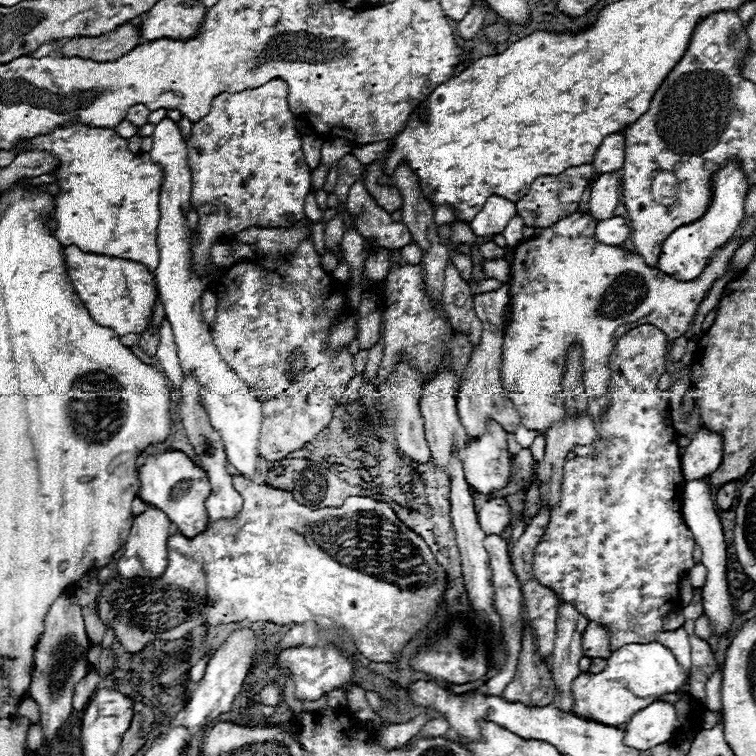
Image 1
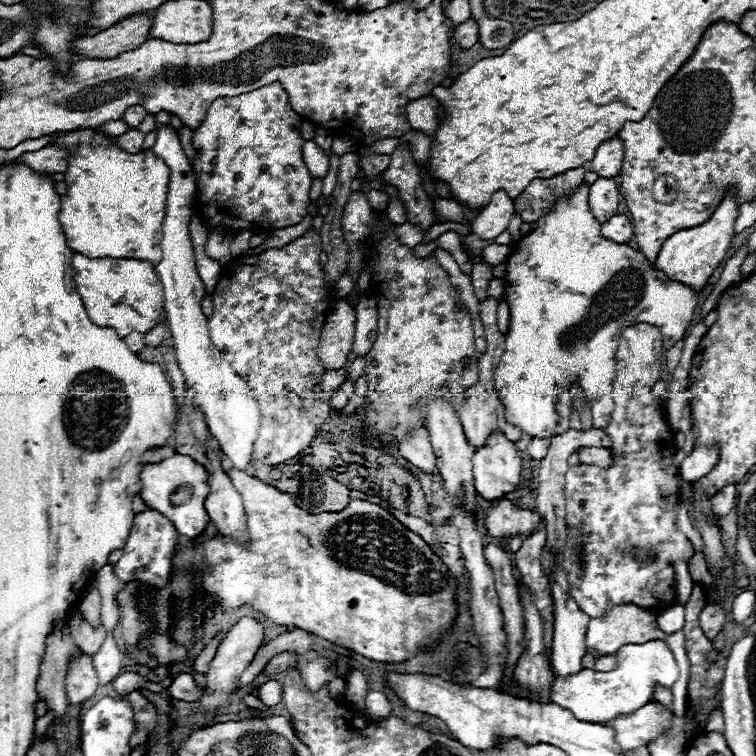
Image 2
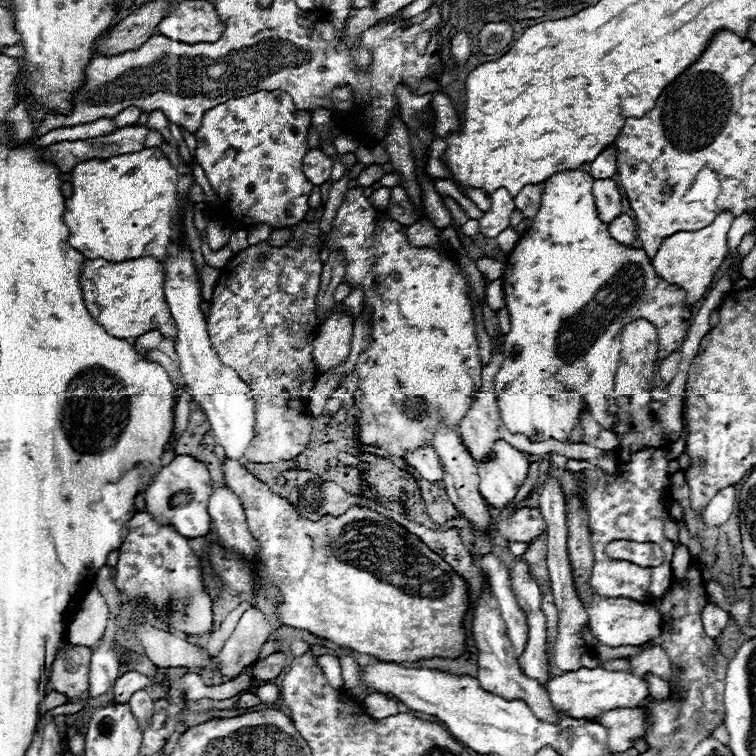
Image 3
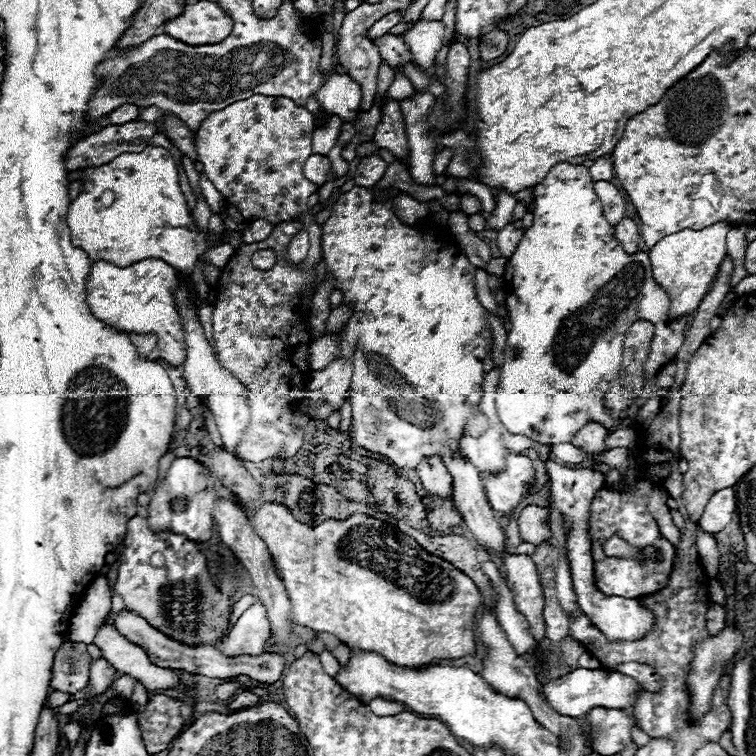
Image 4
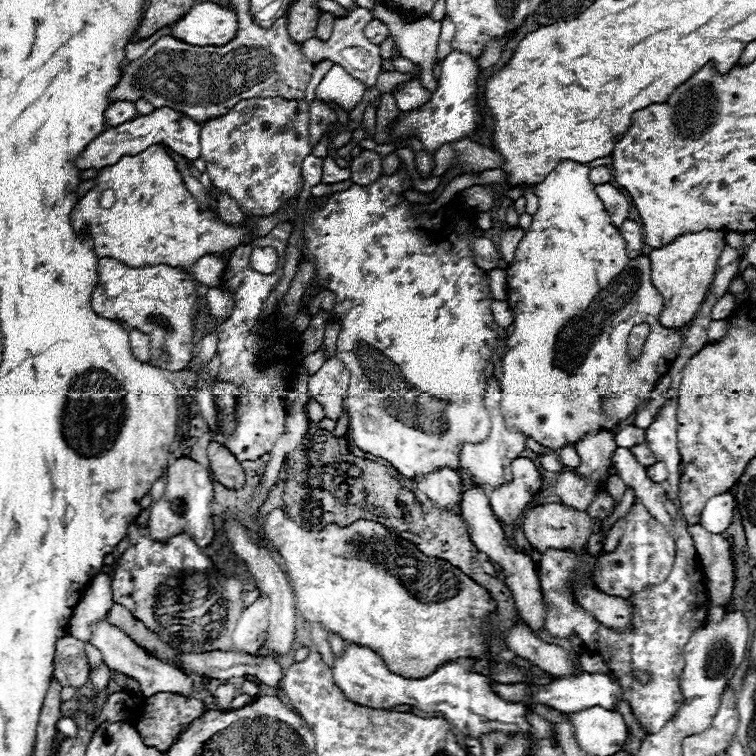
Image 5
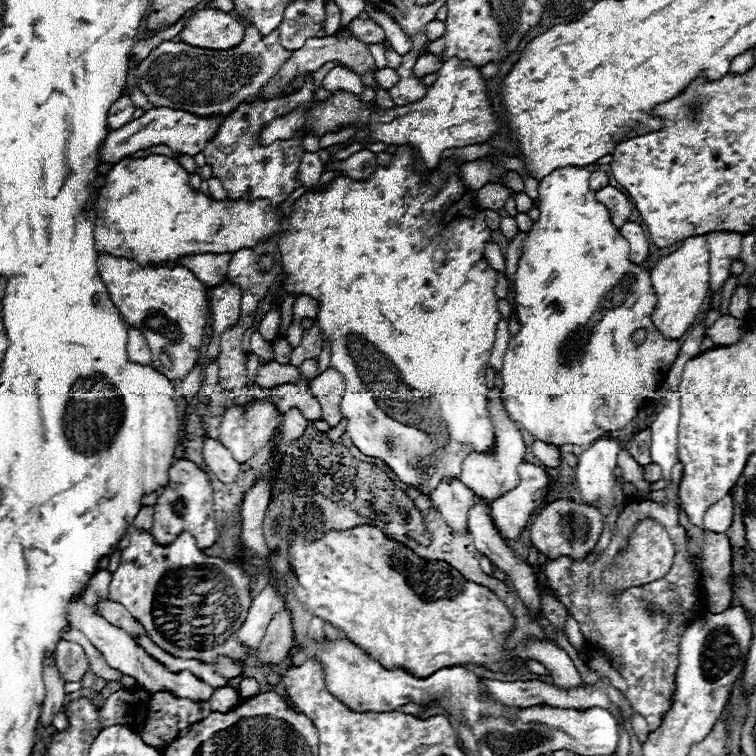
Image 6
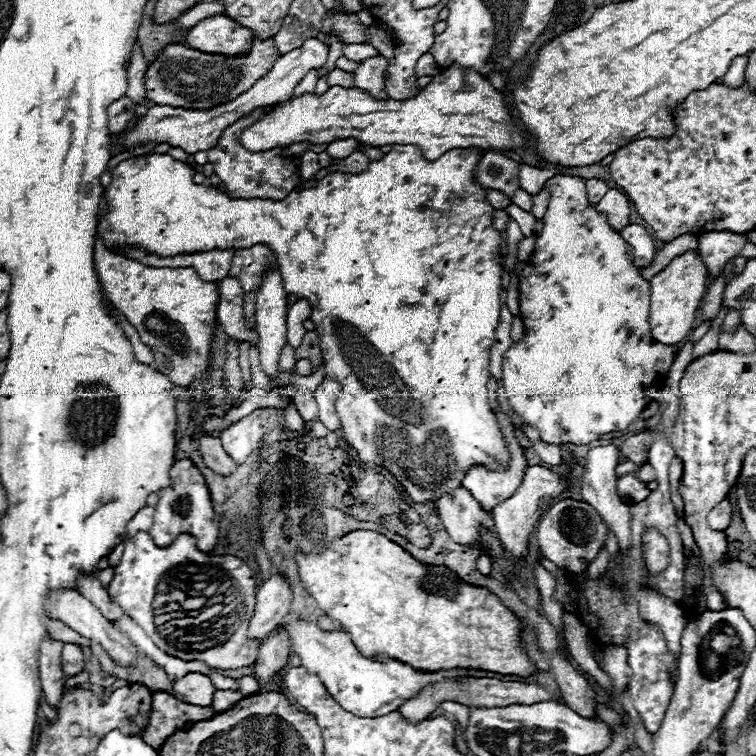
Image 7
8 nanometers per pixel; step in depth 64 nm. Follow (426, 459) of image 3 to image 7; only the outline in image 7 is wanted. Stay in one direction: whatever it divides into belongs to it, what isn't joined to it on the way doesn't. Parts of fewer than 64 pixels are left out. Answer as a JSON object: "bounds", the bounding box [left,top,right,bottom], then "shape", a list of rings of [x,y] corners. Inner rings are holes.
{"bounds":[434,486,494,550],"shape":[[[464,486],[456,488],[452,496],[440,496],[434,504],[438,508],[444,528],[448,530],[454,542],[482,550],[478,540],[478,524],[482,522],[484,526],[494,528],[494,520],[490,518],[490,514],[482,512],[480,504]]]}

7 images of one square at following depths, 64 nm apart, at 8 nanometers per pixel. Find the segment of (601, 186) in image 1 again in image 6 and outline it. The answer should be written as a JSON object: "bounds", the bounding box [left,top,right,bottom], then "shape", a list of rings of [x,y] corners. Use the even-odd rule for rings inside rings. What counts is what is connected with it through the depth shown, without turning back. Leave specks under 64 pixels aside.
{"bounds":[596,186,632,228],"shape":[[[606,186],[596,192],[596,198],[610,212],[610,220],[616,228],[620,228],[624,222],[628,222],[628,216],[632,212],[632,204],[620,190],[616,190],[614,186]]]}

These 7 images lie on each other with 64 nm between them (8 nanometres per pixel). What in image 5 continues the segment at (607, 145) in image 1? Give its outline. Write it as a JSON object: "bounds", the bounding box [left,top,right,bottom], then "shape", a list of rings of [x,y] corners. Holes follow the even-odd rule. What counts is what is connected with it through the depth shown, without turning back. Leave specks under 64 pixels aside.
{"bounds":[590,166,612,186],"shape":[[[596,166],[596,168],[590,170],[590,180],[592,180],[594,186],[596,184],[606,184],[606,182],[612,180],[612,174],[610,174],[608,166]]]}

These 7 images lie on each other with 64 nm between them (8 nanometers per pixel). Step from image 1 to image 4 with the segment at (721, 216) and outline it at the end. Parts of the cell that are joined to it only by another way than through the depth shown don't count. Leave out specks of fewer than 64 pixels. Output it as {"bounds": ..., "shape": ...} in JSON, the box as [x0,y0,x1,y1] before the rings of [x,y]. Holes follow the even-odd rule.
{"bounds":[648,222,730,316],"shape":[[[716,222],[698,232],[676,232],[662,238],[648,254],[652,262],[654,280],[672,296],[672,316],[688,316],[702,302],[714,276],[726,258],[726,234],[730,230],[728,222]]]}

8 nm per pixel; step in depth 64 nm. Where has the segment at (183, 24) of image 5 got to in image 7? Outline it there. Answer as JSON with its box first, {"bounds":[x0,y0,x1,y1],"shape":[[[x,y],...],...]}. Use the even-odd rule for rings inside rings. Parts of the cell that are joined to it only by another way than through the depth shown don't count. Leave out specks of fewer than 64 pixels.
{"bounds":[184,14,252,56],"shape":[[[214,14],[192,26],[184,40],[190,48],[202,52],[234,56],[250,50],[252,32],[224,14]]]}

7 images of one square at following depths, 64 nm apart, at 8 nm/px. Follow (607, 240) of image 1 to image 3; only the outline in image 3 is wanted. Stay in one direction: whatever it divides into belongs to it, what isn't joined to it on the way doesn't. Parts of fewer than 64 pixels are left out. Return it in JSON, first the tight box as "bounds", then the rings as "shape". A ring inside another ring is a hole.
{"bounds":[608,214,636,246],"shape":[[[626,214],[614,218],[614,220],[608,224],[608,232],[610,232],[610,236],[612,236],[616,242],[620,242],[620,244],[624,244],[624,246],[632,246],[634,240],[636,240],[636,224],[634,224],[634,220],[632,220],[630,216],[626,216]]]}

